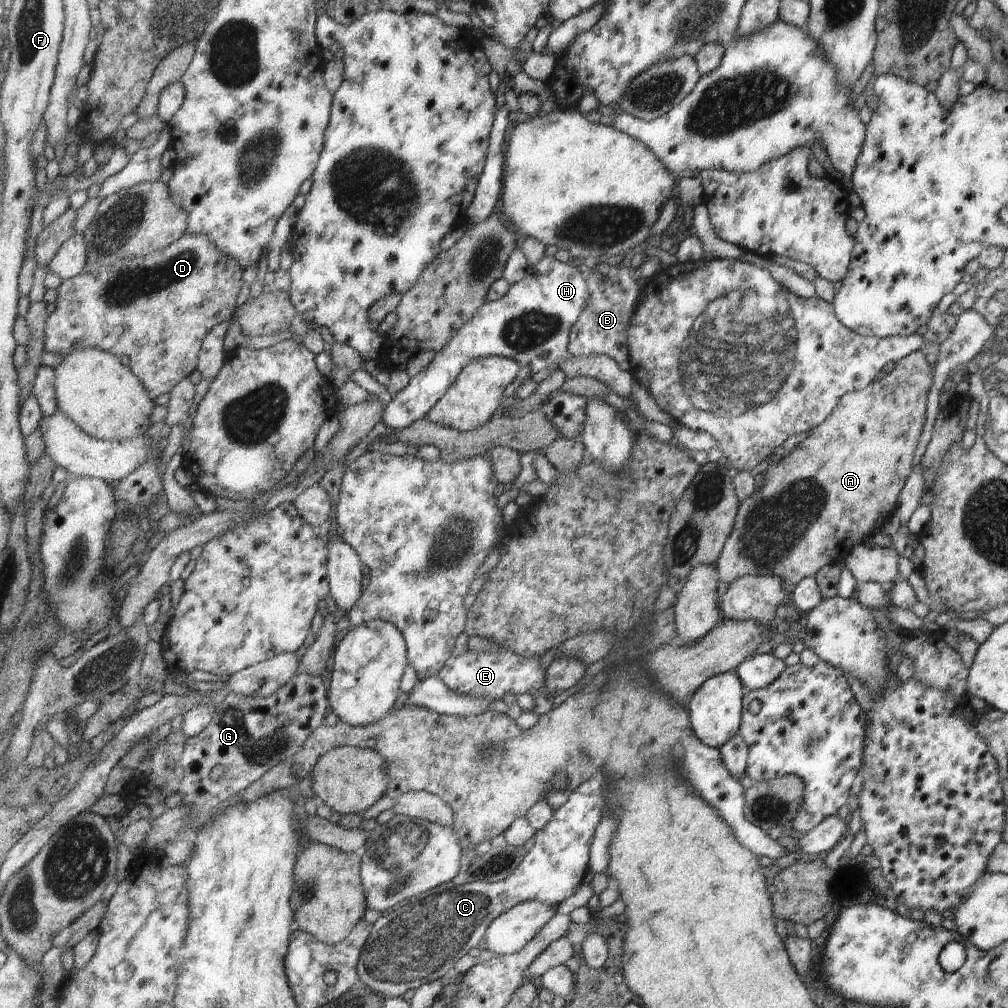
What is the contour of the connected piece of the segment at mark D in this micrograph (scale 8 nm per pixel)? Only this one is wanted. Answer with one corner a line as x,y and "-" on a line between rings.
185,233
177,242
171,246
165,247
155,254
147,256
136,256
135,258
122,258
115,264
109,266
101,266
99,270
89,271
88,273
79,274
73,278
64,279
63,284
58,288
58,296
56,299
56,309
49,315
46,326
45,350
47,352
57,352
57,354
64,355
71,354
74,350
83,350
84,348
93,347
101,349
115,356
128,356
130,359
130,369
133,374
141,380
143,386
146,387
148,394
152,400
159,398
161,394
170,394
171,390
175,388
187,376
191,376
195,370
198,370
199,353
202,349
203,341
210,330
214,326
225,322
235,316
239,306
239,292
243,290
243,267
235,258
227,256
225,252
219,250
219,247
213,240
209,240
208,236
201,236
201,234
187,234

